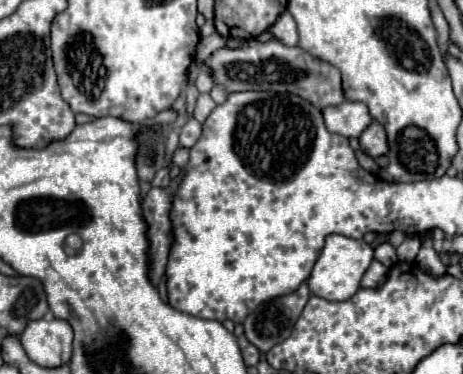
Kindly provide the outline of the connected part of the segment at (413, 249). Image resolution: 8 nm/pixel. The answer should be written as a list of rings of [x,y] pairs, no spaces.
[[[410,235],[410,237],[406,237],[404,243],[396,249],[396,253],[398,253],[400,261],[414,261],[416,255],[418,255],[418,251],[420,251],[420,247],[422,247],[420,237],[418,237],[418,235]]]

